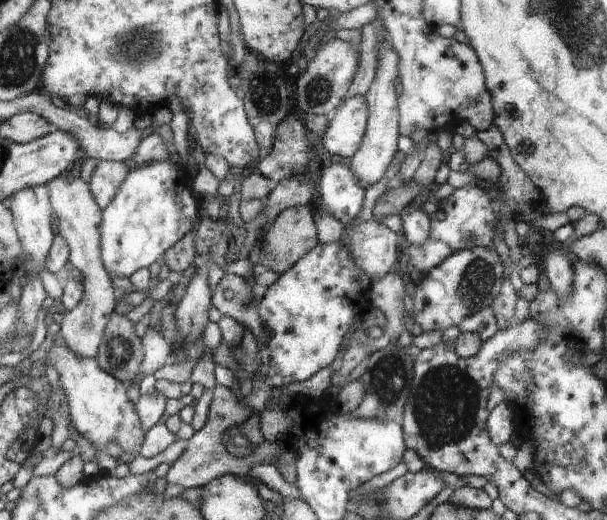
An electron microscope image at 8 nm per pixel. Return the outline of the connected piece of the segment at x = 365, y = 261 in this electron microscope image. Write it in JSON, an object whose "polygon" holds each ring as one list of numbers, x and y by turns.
{"polygon":[[379,220,358,221,354,225,344,227,343,233,344,238,350,239,350,251,355,263,372,281,382,279,397,263,401,263,395,233]]}

